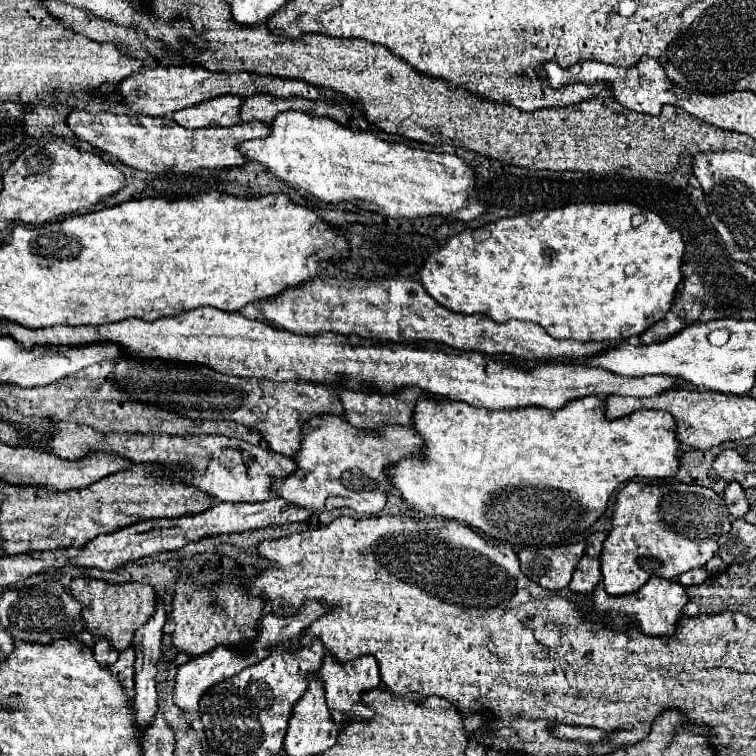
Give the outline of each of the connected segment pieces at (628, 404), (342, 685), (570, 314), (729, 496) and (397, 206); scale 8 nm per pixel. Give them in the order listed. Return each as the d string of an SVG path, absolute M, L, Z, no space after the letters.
M608 396L608 408L606 408L606 418L608 420L616 420L622 416L628 416L636 410L644 408L644 400L642 398L626 398L626 396Z
M326 654L322 668L320 668L320 680L324 680L324 690L326 690L326 704L330 710L338 710L344 714L346 720L372 720L376 712L372 708L366 708L362 702L362 692L368 692L380 684L380 672L378 672L378 662L374 656L360 656L352 662L340 664L334 660L330 654Z
M586 202L586 204L568 204L562 208L552 208L552 210L538 210L532 214L522 214L516 218L502 218L494 224L486 224L484 228L478 230L464 230L458 236L452 236L444 248L434 252L432 256L426 258L424 268L420 270L422 284L426 292L440 302L444 308L452 312L462 312L462 314L484 314L492 318L494 322L508 322L512 318L516 320L528 320L534 324L540 324L550 336L562 340L562 338L572 338L580 342L620 342L628 340L630 336L638 336L644 330L648 330L652 324L664 318L664 314L670 310L672 300L676 296L678 284L682 282L682 256L684 256L684 238L682 234L668 226L656 212L644 210L636 204L630 202L612 202L612 204L598 204L598 202Z
M738 482L728 484L728 488L724 492L724 502L726 502L726 506L728 506L728 510L730 510L730 514L734 518L742 518L750 508L748 500L744 496L744 490L742 490L742 486Z
M282 112L270 126L270 136L260 140L248 140L240 144L240 152L254 162L264 164L270 174L304 188L324 202L350 202L362 210L378 212L390 218L420 218L420 216L444 216L470 222L480 218L486 208L476 196L474 170L454 154L436 154L420 148L412 148L406 142L388 142L374 132L354 132L336 124L330 118L316 118L304 112Z

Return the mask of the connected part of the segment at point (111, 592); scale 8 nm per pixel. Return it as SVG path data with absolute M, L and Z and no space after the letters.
M74 578L70 590L72 590L72 596L76 596L76 600L82 604L80 616L86 622L86 630L94 638L106 638L112 644L112 648L116 648L118 652L132 646L134 632L142 624L146 624L156 610L156 594L154 594L152 586L148 586L148 584L128 582L128 584L112 586L102 580Z

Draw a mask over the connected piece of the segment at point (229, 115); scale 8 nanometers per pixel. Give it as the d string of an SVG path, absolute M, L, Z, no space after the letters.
M218 96L196 106L174 112L174 120L184 128L210 128L214 126L234 126L240 124L240 104L238 96Z

